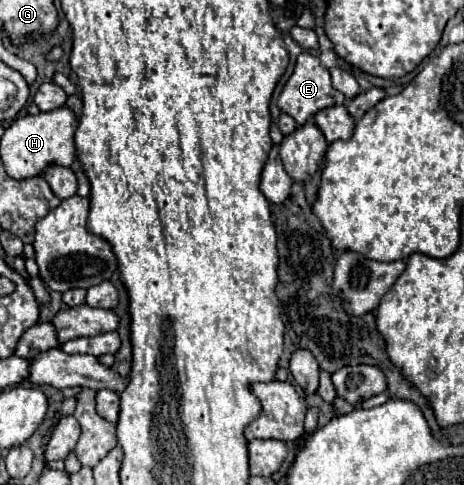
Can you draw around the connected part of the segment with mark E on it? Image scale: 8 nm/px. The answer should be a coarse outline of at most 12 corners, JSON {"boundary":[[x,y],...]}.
{"boundary":[[302,52],[278,96],[300,126],[344,104],[318,56]]}

